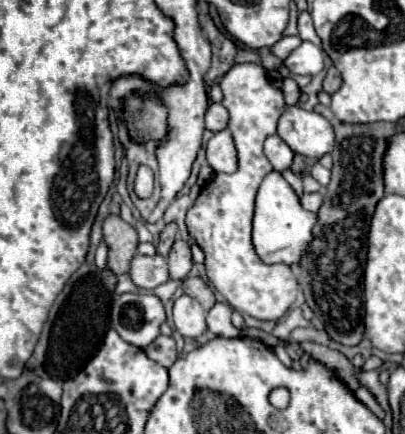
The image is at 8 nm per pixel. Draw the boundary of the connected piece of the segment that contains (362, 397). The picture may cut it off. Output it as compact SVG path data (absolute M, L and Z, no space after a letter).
M363 389L363 391L355 391L355 395L357 395L357 399L359 401L363 401L377 417L385 417L385 411L381 409L381 405L377 403L377 399L373 397L373 393L369 391L369 389Z

